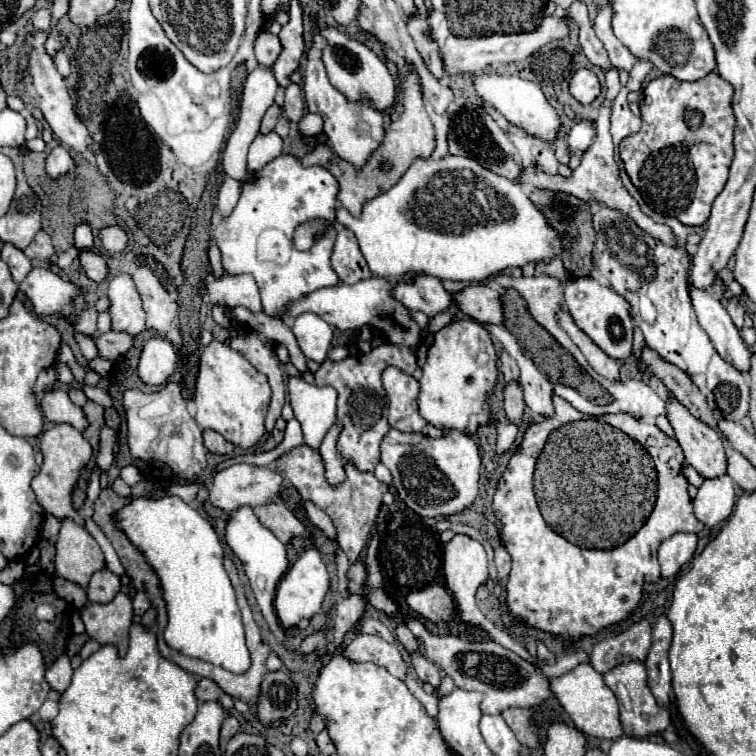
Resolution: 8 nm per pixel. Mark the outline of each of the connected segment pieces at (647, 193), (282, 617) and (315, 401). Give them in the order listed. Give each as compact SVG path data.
M714 71L694 83L678 81L672 75L662 75L658 79L652 79L644 87L644 99L640 105L642 129L620 143L620 159L624 163L630 181L656 213L676 217L682 225L690 227L704 225L708 221L710 207L716 195L724 189L730 161L734 155L732 135L736 119L730 111L730 95L732 95L730 83L726 83Z
M316 549L304 551L296 563L286 571L286 575L280 579L276 597L274 597L274 609L278 615L278 621L284 629L296 627L300 619L310 619L322 609L322 599L330 587L330 577L326 571L326 565L320 559L320 553Z
M288 377L288 399L294 417L302 425L304 443L318 449L336 421L336 391L332 387L310 385L298 377Z

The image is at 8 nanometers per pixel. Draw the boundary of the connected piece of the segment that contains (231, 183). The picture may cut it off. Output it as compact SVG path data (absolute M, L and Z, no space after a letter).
M226 177L222 187L220 187L220 193L218 193L218 213L220 217L228 217L232 213L232 209L236 207L238 203L238 197L242 193L242 181L236 181L232 177Z

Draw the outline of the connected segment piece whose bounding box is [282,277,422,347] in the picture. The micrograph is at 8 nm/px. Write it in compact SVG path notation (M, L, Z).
M370 277L370 279L358 281L354 285L340 283L334 287L324 287L324 289L312 291L310 295L304 295L302 299L296 299L290 305L286 305L282 317L296 319L298 315L310 311L310 313L322 317L328 325L338 327L342 331L360 329L362 325L370 325L370 327L376 327L376 331L384 333L396 345L416 347L422 339L422 329L410 319L410 311L406 307L402 307L402 303L398 303L390 295L390 289L392 289L392 285L384 277L376 277L376 279Z

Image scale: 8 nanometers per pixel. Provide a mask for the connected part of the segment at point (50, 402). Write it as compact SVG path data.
M48 389L40 401L42 413L52 423L68 423L76 429L84 429L88 425L86 415L80 407L70 403L68 393L64 389Z

